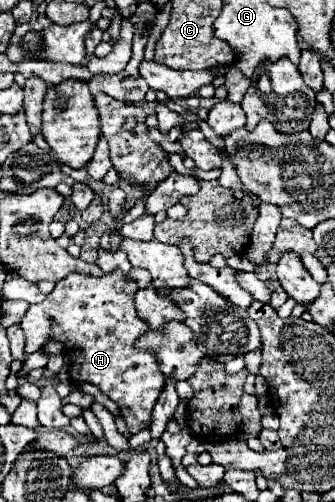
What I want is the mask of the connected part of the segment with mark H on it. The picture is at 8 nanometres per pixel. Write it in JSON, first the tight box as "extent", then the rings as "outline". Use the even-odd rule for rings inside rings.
{"extent":[19,269,167,433],"outline":[[[121,269],[105,273],[103,277],[71,273],[57,281],[55,289],[41,303],[29,305],[19,323],[25,331],[25,353],[41,351],[49,341],[63,343],[69,353],[79,351],[71,361],[69,381],[75,385],[83,381],[99,387],[103,395],[119,405],[121,415],[127,419],[127,427],[135,433],[149,427],[153,421],[151,411],[167,379],[157,359],[135,347],[135,341],[149,331],[147,321],[135,311],[133,297],[137,289],[135,279],[127,277]]]}

